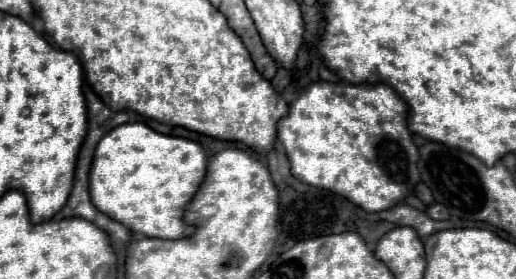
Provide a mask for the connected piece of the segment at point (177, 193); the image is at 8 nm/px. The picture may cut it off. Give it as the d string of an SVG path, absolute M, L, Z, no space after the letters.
M142 122L122 124L110 130L98 142L92 168L90 168L90 198L94 200L94 206L100 212L110 216L112 220L118 220L134 234L176 240L192 232L192 228L184 224L182 214L184 214L184 206L196 194L204 174L206 174L206 154L200 144L184 138L170 138L170 136L158 134Z

